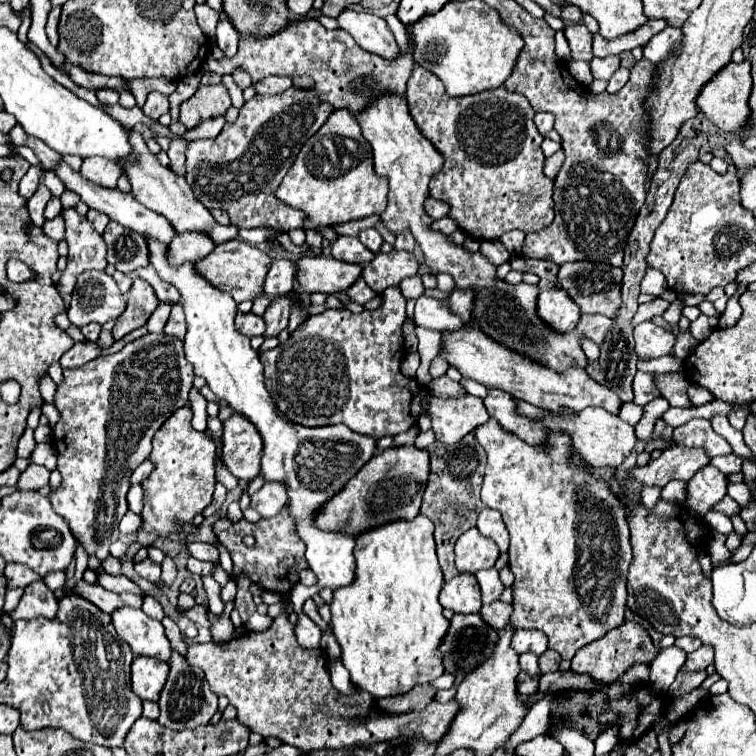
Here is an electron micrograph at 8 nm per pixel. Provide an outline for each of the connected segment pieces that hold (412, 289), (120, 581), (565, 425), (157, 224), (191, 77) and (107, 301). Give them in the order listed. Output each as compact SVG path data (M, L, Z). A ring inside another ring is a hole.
M411 276L411 278L405 278L401 284L399 284L399 290L401 294L407 298L407 300L417 300L423 292L425 292L425 286L421 282L419 276Z
M97 570L97 582L113 592L141 592L129 578L121 574L107 574L105 570Z
M519 400L519 404L523 404L523 416L531 416L541 422L545 420L547 428L561 434L569 434L571 448L581 456L583 462L587 462L593 468L603 468L603 466L617 468L631 454L635 446L635 440L637 440L635 428L623 422L619 416L611 416L609 412L603 412L603 408L585 408L573 416L559 416L559 414L535 408L533 404L527 404L523 400Z
M63 160L53 168L53 172L55 172L57 178L63 182L63 186L65 186L67 190L75 192L89 208L95 208L95 210L107 214L111 220L123 224L125 228L131 228L131 230L135 230L135 232L139 232L139 234L143 234L143 236L147 234L147 236L157 238L157 240L161 240L161 242L165 242L165 244L169 244L169 242L171 242L171 236L175 236L175 230L171 228L171 224L169 224L163 216L159 216L159 214L151 212L149 208L145 208L143 204L139 204L139 202L131 196L131 192L121 192L119 188L105 188L105 186L93 184L93 182L85 180L79 172L71 170L71 166L65 164Z
M189 74L185 78L178 81L175 93L168 96L170 102L170 115L172 122L177 122L179 119L179 107L181 102L189 99L195 94L201 83L201 74Z
M87 270L77 278L75 290L73 290L73 300L71 306L67 310L71 324L75 326L85 326L91 322L97 324L105 324L107 320L115 320L123 310L125 310L125 296L119 292L115 280L111 276L107 276L105 272L97 272L97 270Z

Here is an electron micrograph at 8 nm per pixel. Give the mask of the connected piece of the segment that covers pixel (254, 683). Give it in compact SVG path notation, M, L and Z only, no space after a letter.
M287 614L277 616L265 632L245 632L221 646L213 642L191 644L187 662L205 672L205 680L217 696L223 694L229 698L229 704L237 708L237 720L251 732L263 738L275 736L283 744L291 744L303 752L379 744L395 736L425 736L431 742L439 742L459 712L455 700L447 704L433 700L423 712L403 716L379 716L379 712L371 712L373 700L367 692L341 694L333 688L323 650L301 648Z

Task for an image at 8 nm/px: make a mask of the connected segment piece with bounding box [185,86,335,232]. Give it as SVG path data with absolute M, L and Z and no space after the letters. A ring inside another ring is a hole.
M291 86L281 94L255 94L239 110L235 124L225 124L217 138L193 140L187 148L187 182L207 208L221 208L237 228L275 228L287 232L303 226L303 214L275 200L275 188L291 168L299 148L335 108L323 104L315 88Z

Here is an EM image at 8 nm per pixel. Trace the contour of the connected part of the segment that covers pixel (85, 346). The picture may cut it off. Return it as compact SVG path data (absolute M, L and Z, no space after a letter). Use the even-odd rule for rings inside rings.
M75 342L69 352L59 360L63 368L77 368L77 366L83 366L87 364L89 360L95 360L99 356L105 356L105 354L111 354L111 352L117 352L121 348L119 342L115 342L109 350L103 350L99 348L95 342Z

